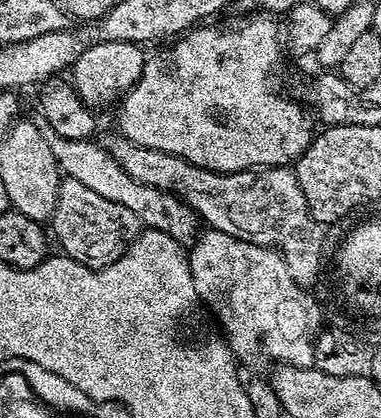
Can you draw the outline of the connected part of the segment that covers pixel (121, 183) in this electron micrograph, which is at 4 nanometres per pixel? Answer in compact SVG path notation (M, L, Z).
M50 134L47 135L46 140L55 156L59 173L65 179L81 182L84 186L90 187L96 194L101 194L112 202L120 202L120 206L132 210L132 214L136 214L136 218L140 218L140 222L146 228L155 228L168 234L168 238L172 238L177 244L190 246L198 239L200 217L177 192L166 191L156 186L134 181L128 176L126 169L114 160L105 147L100 148L91 139L69 140L63 136Z

